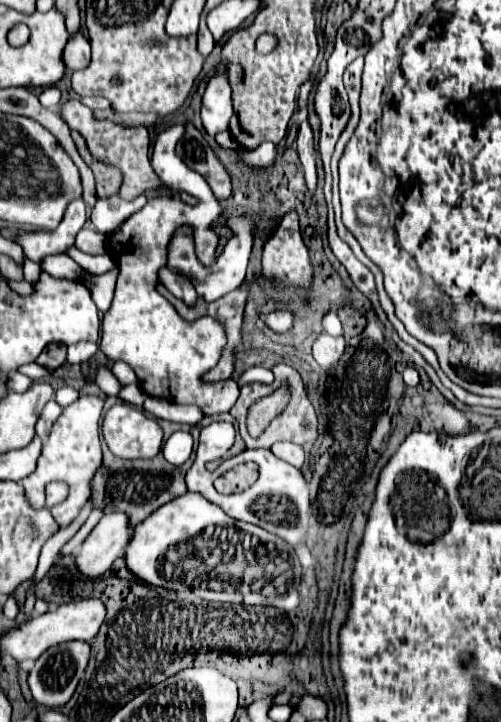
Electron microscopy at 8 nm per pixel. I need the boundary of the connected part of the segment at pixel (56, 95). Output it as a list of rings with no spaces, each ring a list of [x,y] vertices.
[[[50,86],[40,94],[40,104],[44,108],[54,108],[58,104],[58,100],[60,100],[60,90],[56,86]]]

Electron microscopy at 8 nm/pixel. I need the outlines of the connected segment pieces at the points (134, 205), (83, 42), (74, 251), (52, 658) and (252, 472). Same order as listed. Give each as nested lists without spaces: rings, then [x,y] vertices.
[[[118,194],[106,198],[106,200],[98,200],[96,208],[92,210],[92,224],[104,232],[104,234],[112,234],[114,230],[120,230],[124,226],[124,222],[130,218],[130,214],[136,214],[138,210],[142,210],[146,204],[146,196],[138,196],[132,202],[122,200]]]
[[[78,30],[76,34],[70,36],[66,50],[64,50],[64,58],[66,58],[66,68],[70,68],[70,70],[80,70],[80,68],[88,66],[88,62],[90,62],[90,40],[82,30]]]
[[[72,245],[66,252],[83,270],[91,275],[103,274],[116,266],[111,254],[88,255]]]
[[[70,640],[70,642],[62,642],[56,644],[52,648],[48,648],[34,664],[34,668],[28,674],[28,686],[30,692],[34,696],[34,700],[38,704],[46,704],[46,706],[62,706],[70,700],[70,696],[76,690],[78,680],[82,678],[86,664],[90,660],[92,654],[92,646],[80,640]]]
[[[240,464],[232,470],[228,470],[224,476],[220,476],[214,486],[222,494],[236,494],[244,492],[252,486],[252,482],[258,480],[258,466],[256,464]]]

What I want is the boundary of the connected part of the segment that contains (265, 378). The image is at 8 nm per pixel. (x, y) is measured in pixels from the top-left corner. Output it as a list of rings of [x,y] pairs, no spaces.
[[[252,366],[248,368],[240,378],[238,378],[238,384],[246,384],[246,382],[264,382],[264,384],[270,384],[274,380],[274,374],[272,370],[268,368],[262,368],[262,366]]]

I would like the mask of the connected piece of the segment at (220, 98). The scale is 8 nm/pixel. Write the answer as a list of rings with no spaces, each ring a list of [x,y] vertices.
[[[220,62],[216,68],[214,78],[210,78],[206,92],[204,92],[204,104],[202,104],[202,122],[210,136],[216,136],[218,132],[228,130],[230,118],[232,118],[232,102],[230,102],[230,86],[224,78],[224,62]]]

